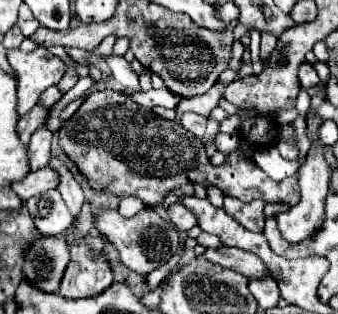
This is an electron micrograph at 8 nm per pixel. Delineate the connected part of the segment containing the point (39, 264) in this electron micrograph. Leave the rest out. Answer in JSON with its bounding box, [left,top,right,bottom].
[23,236,69,292]

